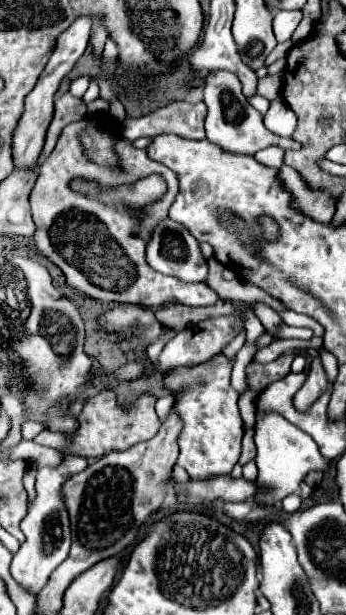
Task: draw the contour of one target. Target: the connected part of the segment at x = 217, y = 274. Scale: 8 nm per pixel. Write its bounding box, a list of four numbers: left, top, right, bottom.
[208,258,286,312]

